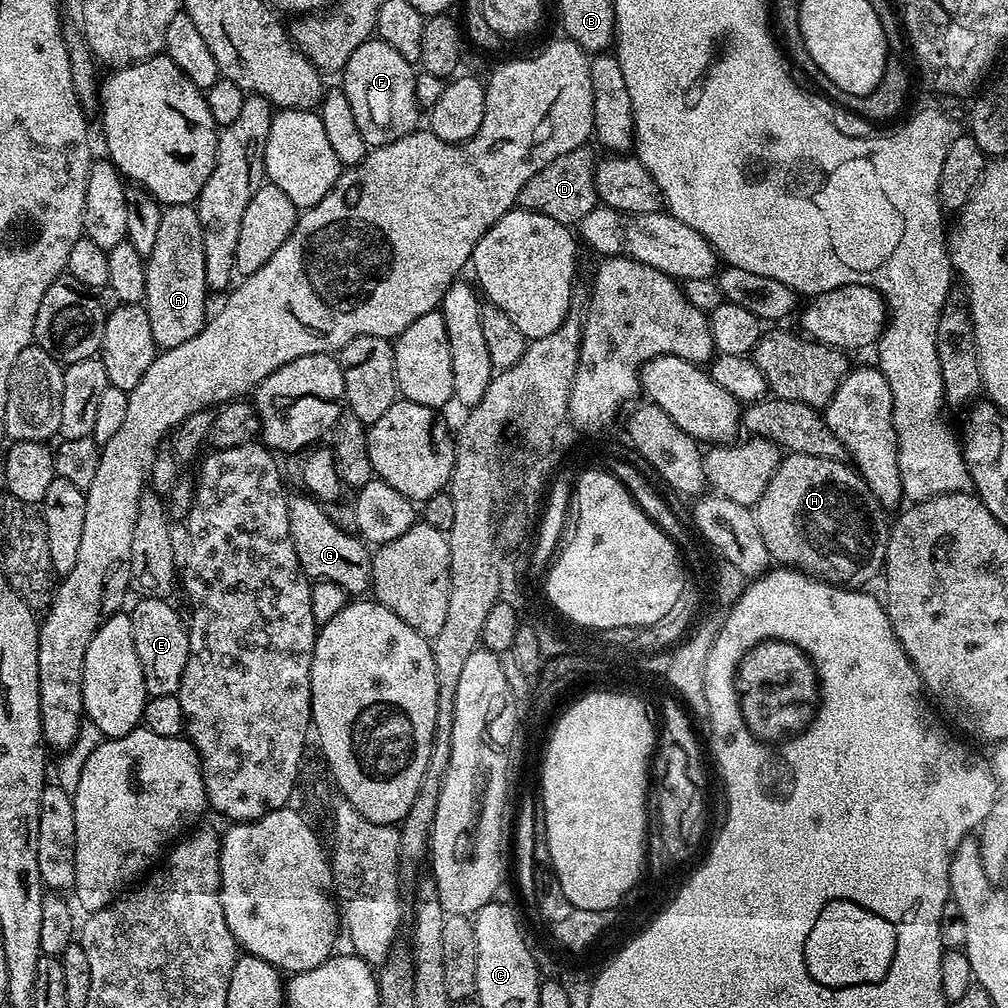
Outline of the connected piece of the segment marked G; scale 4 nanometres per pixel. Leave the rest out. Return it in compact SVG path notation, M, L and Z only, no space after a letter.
M311 495L292 496L288 502L290 538L302 570L312 580L338 582L349 594L364 594L372 586L372 552L359 535L349 534L331 520L325 505Z

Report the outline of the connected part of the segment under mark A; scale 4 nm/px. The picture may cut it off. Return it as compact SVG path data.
M170 204L164 208L162 222L158 226L158 235L156 241L154 241L154 250L146 257L144 269L146 270L146 294L144 295L143 305L150 314L150 330L154 333L154 342L157 349L173 348L174 346L182 346L182 342L190 342L190 338L194 338L194 334L198 334L204 328L210 315L210 307L208 308L210 289L206 282L206 246L202 246L202 222L198 222L198 214L192 204Z

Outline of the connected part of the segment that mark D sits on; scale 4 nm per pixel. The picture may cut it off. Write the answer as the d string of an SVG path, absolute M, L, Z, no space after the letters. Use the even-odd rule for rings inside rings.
M585 146L578 150L570 150L570 154L562 154L562 158L554 158L550 166L538 170L526 186L520 191L519 207L529 208L531 212L546 214L546 218L554 218L554 222L562 222L569 226L579 225L590 210L598 207L596 194L596 166L598 156Z

